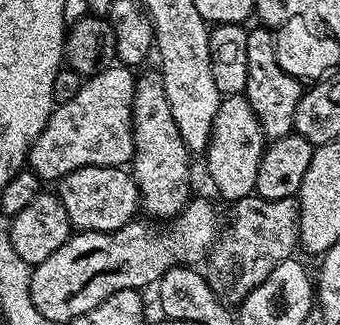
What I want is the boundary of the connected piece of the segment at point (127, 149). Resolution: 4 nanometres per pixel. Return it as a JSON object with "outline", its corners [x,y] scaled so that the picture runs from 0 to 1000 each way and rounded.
{"outline":[[[356,194],[321,200],[279,237],[250,240],[235,280],[224,280],[215,305],[200,305],[200,317],[171,323],[147,351],[129,403],[118,403],[106,440],[88,458],[85,517],[97,520],[109,545],[124,548],[126,560],[168,563],[179,557],[188,538],[200,538],[235,514],[329,514],[332,508],[359,514],[391,498],[397,258],[397,215]]]}

